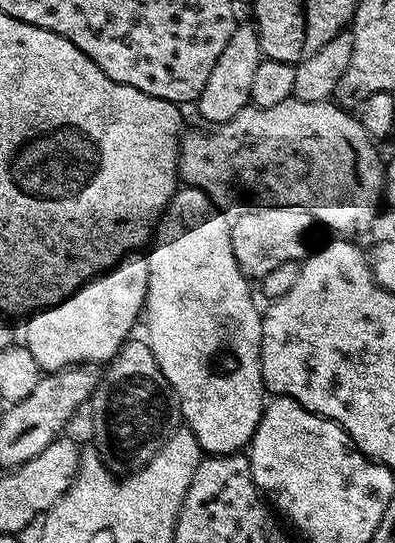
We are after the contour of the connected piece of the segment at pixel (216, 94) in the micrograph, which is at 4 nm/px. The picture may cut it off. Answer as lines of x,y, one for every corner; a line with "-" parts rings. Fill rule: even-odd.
238,24
231,39
227,39
227,47
223,47
219,59
215,59
215,67
211,67
211,75
207,75
207,83
203,83
203,91
197,96
195,108
198,115
210,121
205,123
213,127
227,123
250,104
251,83
262,59
256,28
252,24

